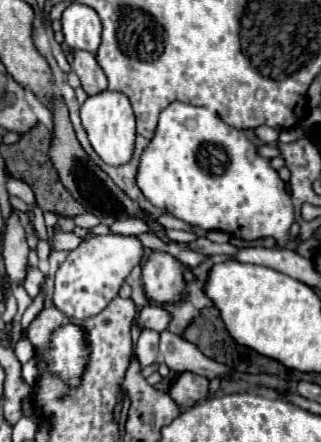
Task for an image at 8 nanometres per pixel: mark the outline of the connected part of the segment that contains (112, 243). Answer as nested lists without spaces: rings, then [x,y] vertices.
[[[98,235],[84,239],[74,251],[68,253],[54,277],[52,305],[72,319],[88,319],[98,315],[120,291],[122,281],[128,277],[132,267],[140,263],[144,247],[136,237],[122,235]]]

